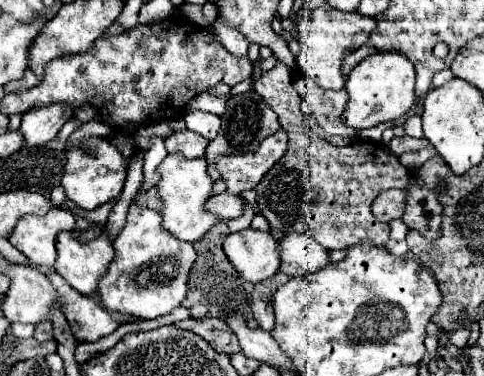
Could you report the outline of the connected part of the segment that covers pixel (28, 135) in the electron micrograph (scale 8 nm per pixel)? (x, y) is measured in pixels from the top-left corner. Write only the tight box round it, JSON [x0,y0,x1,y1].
[20,103,72,147]

